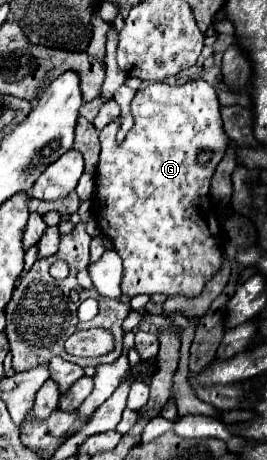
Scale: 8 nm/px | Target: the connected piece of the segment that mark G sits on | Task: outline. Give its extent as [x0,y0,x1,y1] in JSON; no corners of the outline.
[92,80,228,296]

